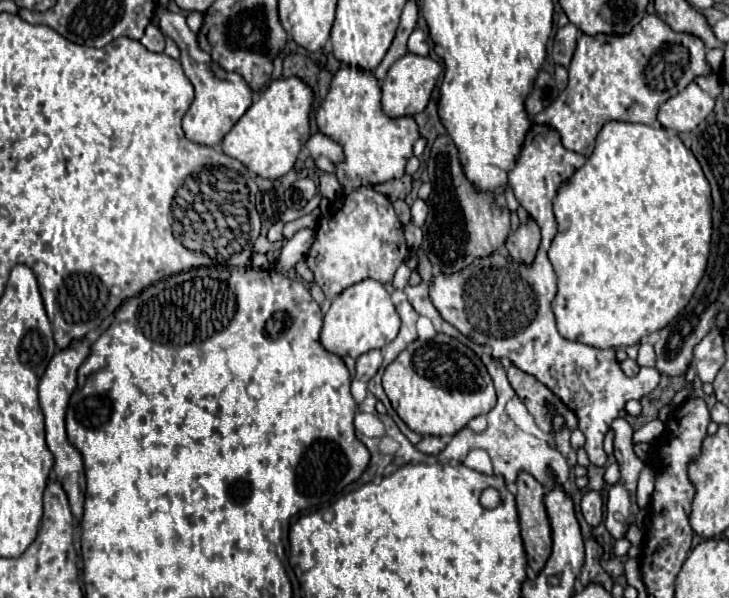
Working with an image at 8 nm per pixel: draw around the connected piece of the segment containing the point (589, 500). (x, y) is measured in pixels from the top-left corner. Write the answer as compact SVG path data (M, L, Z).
M588 490L582 496L582 514L586 522L594 528L602 522L602 496L596 490Z

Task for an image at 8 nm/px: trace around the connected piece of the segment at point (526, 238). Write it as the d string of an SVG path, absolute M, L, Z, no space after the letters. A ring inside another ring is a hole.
M530 220L526 226L520 226L506 240L506 250L512 254L512 260L522 264L534 262L538 246L540 246L540 228L534 220Z

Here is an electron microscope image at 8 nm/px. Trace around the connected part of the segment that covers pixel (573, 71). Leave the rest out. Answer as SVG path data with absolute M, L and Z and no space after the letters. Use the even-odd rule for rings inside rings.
M646 14L632 28L632 34L624 34L624 36L620 36L620 34L596 34L596 36L582 34L568 72L570 72L568 86L558 94L556 102L552 102L552 106L548 106L548 110L542 110L540 114L536 114L534 120L538 124L548 124L548 126L556 128L562 136L564 148L584 154L588 158L594 150L596 134L600 132L600 128L606 122L624 120L624 122L654 124L660 104L664 104L668 98L672 98L680 90L684 90L690 82L694 82L694 78L712 74L712 68L706 62L706 46L698 36L674 32L656 14Z

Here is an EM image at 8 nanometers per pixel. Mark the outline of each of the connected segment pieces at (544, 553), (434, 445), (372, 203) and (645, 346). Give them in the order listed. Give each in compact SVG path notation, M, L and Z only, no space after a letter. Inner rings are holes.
M520 472L516 484L516 504L528 566L538 574L552 552L552 528L544 506L544 486L528 472Z
M424 436L420 442L418 442L418 450L420 452L424 452L424 454L438 454L440 450L444 450L444 446L446 446L446 442L442 440L442 438L438 438L438 436Z
M360 186L334 200L328 214L320 218L314 244L306 256L306 264L314 274L314 282L328 300L334 300L348 286L372 278L392 282L396 268L406 262L408 246L392 202L372 186Z
M642 342L642 344L640 344L636 362L638 362L640 366L654 366L654 362L656 362L656 354L654 354L654 346L652 346L650 342Z

